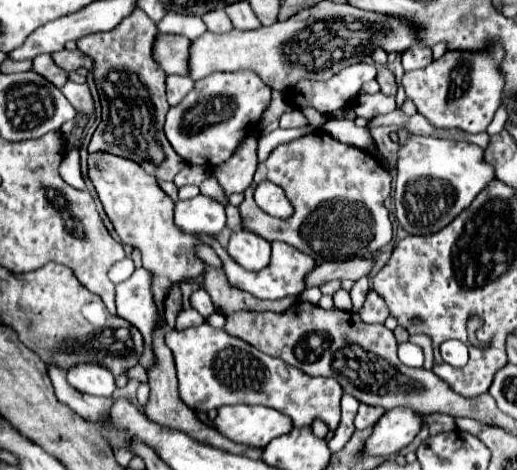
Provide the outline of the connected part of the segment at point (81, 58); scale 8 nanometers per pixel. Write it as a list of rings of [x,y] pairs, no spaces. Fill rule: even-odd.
[[[58,51],[58,53],[52,53],[52,59],[54,59],[54,63],[60,67],[60,69],[64,69],[66,73],[70,73],[70,71],[76,71],[78,67],[86,67],[88,71],[92,71],[92,59],[90,57],[86,57],[82,51]]]

